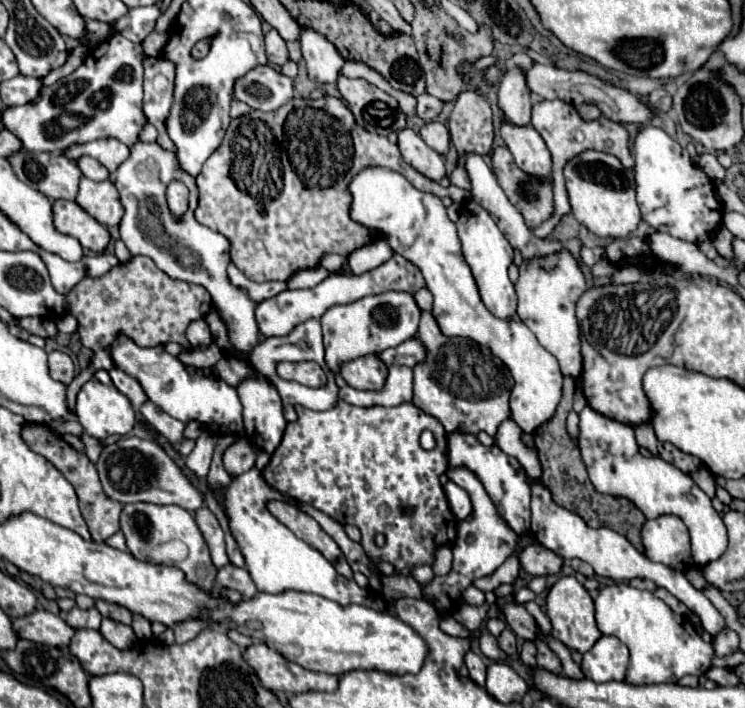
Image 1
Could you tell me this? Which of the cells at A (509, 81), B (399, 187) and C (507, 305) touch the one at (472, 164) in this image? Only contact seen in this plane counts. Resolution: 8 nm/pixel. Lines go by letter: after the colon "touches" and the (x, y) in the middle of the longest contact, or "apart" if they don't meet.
A: apart
B: apart
C: touches (495, 222)

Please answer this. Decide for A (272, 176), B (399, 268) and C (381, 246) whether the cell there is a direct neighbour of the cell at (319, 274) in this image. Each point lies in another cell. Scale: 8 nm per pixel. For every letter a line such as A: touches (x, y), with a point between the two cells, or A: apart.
A: touches (300, 270)
B: touches (311, 287)
C: apart

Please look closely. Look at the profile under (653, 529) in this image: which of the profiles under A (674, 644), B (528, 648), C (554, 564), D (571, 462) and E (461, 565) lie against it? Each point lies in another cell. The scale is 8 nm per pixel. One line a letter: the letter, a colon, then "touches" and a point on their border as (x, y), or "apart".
A: apart
B: apart
C: apart
D: touches (640, 536)
E: apart

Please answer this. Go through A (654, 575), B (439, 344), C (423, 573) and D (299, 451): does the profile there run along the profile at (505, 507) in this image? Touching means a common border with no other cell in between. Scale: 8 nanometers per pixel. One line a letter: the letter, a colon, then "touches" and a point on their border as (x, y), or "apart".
A: touches (530, 507)
B: touches (462, 431)
C: apart
D: touches (445, 451)

